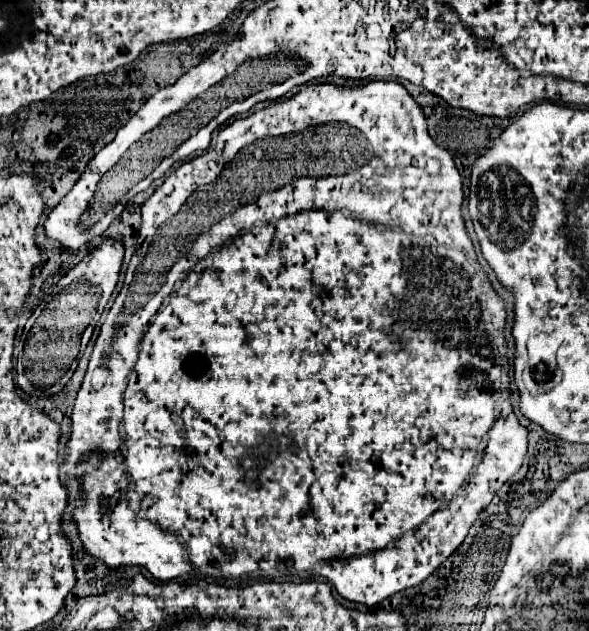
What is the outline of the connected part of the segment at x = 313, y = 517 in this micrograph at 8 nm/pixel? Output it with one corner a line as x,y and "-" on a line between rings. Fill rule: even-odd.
370,81
370,83
366,83
366,85
356,85
356,87
342,87
342,85
336,85
336,83
314,83
314,85
306,85
306,87
302,87
292,99
286,99
286,101
276,101
276,103
270,103
268,107
264,107
264,109
260,109
260,111
256,111
256,113
252,113
250,117
246,117
246,119
236,119
236,121
232,121
230,125
226,125
226,127
222,127
220,131
218,131
218,141
216,141
216,147
214,149
210,149
210,151
206,151
204,155
200,155
200,157
194,157
194,159
190,159
190,161
184,161
182,165
178,165
178,169
170,175
170,177
166,177
166,181
162,183
162,187
158,187
154,193
152,193
152,197
148,197
146,201
144,201
144,205
142,205
142,225
140,225
140,231
138,231
138,245
136,245
136,253
132,255
132,261
130,261
130,265
128,265
128,269
126,269
126,279
124,279
124,285
122,285
122,291
118,293
118,297
116,297
116,301
114,301
114,305
110,307
110,311
108,311
108,315
106,315
106,319
104,319
104,323
102,323
102,327
100,327
100,335
98,335
98,339
96,339
96,343
94,343
94,351
92,351
92,355
90,355
90,363
88,363
88,369
86,369
86,377
84,377
84,381
82,381
82,387
80,387
80,391
78,391
78,395
76,395
76,403
74,403
74,411
72,411
72,433
70,433
70,441
66,443
66,457
64,457
64,465
62,465
62,469
66,471
66,475
68,477
76,477
78,479
78,483
80,483
80,493
78,493
78,507
72,511
72,523
76,525
76,529
78,529
78,537
80,537
80,541
82,541
82,545
84,545
84,551
90,555
90,557
94,557
94,559
100,559
102,563
106,563
110,569
116,569
116,567
122,567
122,565
140,565
140,567
146,567
152,575
154,575
154,579
158,579
158,581
170,581
170,579
176,579
176,577
180,577
180,575
186,575
192,567
202,567
202,565
214,565
214,567
218,567
222,573
226,573
226,575
230,575
230,577
244,577
244,575
252,575
254,571
258,571
260,569
260,573
262,575
266,575
266,577
270,577
270,579
274,579
274,577
278,577
278,573
280,575
288,575
288,573
300,573
300,571
308,571
308,569
312,569
312,567
320,567
318,569
318,575
322,575
322,577
326,577
334,587
336,587
336,591
338,591
338,595
340,597
344,597
344,599
348,599
348,601
354,601
354,603
362,603
362,605
368,605
368,607
374,607
374,605
378,605
378,603
382,603
384,599
388,599
388,597
392,597
394,593
398,593
398,591
404,591
404,589
410,589
410,587
416,587
416,585
420,585
428,575
432,575
460,545
462,545
462,541
466,539
466,535
468,535
468,529
474,525
474,521
476,521
476,517
490,505
490,501
492,501
492,497
496,495
496,491
512,477
512,475
516,475
518,473
518,469
522,467
522,463
524,463
524,457
526,457
526,449
528,449
528,431
526,431
526,427
522,427
520,423
518,423
518,417
514,415
514,411
512,411
512,405
508,405
508,403
502,403
500,407
498,407
498,417
494,415
494,407
496,407
496,401
500,399
500,395
502,395
502,391
500,391
500,377
502,377
502,367
500,367
500,361
502,361
502,349
506,347
506,337
504,337
504,329
506,329
506,303
504,303
504,299
494,291
494,287
492,287
492,283
490,283
490,279
488,279
488,275
484,273
484,269
482,269
482,265
480,265
480,261
478,261
478,257
476,257
476,251
474,251
473,243
469,237
468,229
466,229
465,221
462,217
462,203
464,203
464,185
462,185
462,177
460,177
460,173
458,173
458,169
456,169
456,165
454,165
454,159
452,159
452,155
446,151
446,149
442,149
442,147
438,147
436,143
434,143
434,139
428,135
428,129
426,129
426,117
424,117
424,111
422,111
422,107
412,99
412,95
406,91
406,87
402,85
402,83
396,83
396,81
-
338,165
344,165
346,169
350,169
350,173
346,173
346,175
334,175
334,167
338,167
-
374,171
382,171
382,175
374,175
-
374,223
378,223
378,225
384,225
384,227
394,227
394,229
400,229
400,231
392,231
392,229
382,229
382,227
376,227
-
186,233
200,233
198,237
196,237
196,255
192,257
192,259
188,259
188,261
194,261
194,265
192,265
192,269
186,273
186,277
184,277
184,281
182,279
178,279
178,271
182,271
188,263
186,263
186,253
182,255
182,259
172,267
172,251
186,251
-
198,255
202,255
204,259
200,259
200,261
196,261
196,257
-
154,279
174,279
174,287
178,287
178,283
180,283
180,287
178,289
174,289
172,293
170,293
170,297
168,297
168,301
166,301
166,305
162,307
162,301
164,301
164,293
154,285
-
122,393
124,393
124,431
126,431
126,437
124,437
124,445
126,445
126,459
124,459
124,463
126,463
126,467
128,467
128,473
127,471
123,473
124,475
119,477
113,477
112,473
111,475
101,481
94,481
96,479
96,475
94,475
94,471
90,471
90,473
78,473
78,465
82,465
82,463
86,463
86,457
90,455
90,453
94,453
96,449
118,449
120,447
120,423
122,423
122,411
118,411
118,403
122,403
-
488,431
490,431
490,437
488,437
488,445
486,445
486,455
484,455
484,459
482,459
482,463
478,465
478,467
474,467
474,461
476,461
476,455
478,455
478,447
480,447
480,441
488,435
-
130,475
130,479
132,479
132,485
134,485
134,491
136,491
136,495
140,497
140,507
142,507
142,511
144,511
144,515
146,515
146,519
150,519
150,521
146,521
146,519
140,519
132,509
128,509
128,505
126,503
118,503
116,501
118,497
121,494
125,494
128,491
128,484
130,483
130,479
128,477
-
94,483
101,483
101,488
98,489
98,487
94,487
-
332,559
344,559
344,561
348,561
350,559
350,563
328,563
326,567
322,567
326,561
332,561

